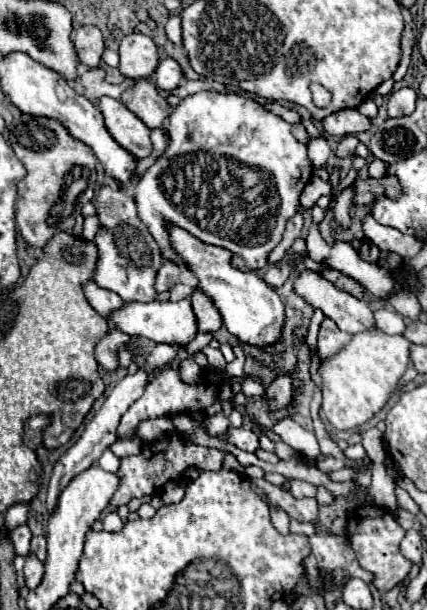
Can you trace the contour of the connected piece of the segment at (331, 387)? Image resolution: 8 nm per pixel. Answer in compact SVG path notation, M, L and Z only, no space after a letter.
M371 328L355 334L347 346L319 364L319 374L323 380L321 408L331 426L341 432L355 430L361 424L369 422L387 404L397 380L407 370L409 346L411 342L401 334L389 336L379 328Z

